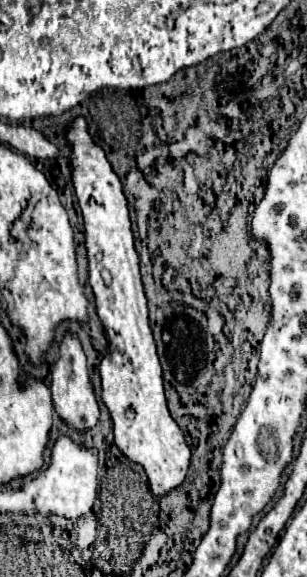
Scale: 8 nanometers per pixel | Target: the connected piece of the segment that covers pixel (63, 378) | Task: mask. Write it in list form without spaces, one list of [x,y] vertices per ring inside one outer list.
[[[64,336],[64,340],[60,344],[60,358],[58,358],[54,372],[52,372],[50,390],[52,390],[54,410],[58,412],[58,416],[62,418],[62,422],[68,428],[72,428],[76,432],[86,432],[98,424],[100,410],[98,410],[98,402],[96,402],[92,386],[90,386],[86,356],[84,356],[84,350],[82,350],[76,336]]]

